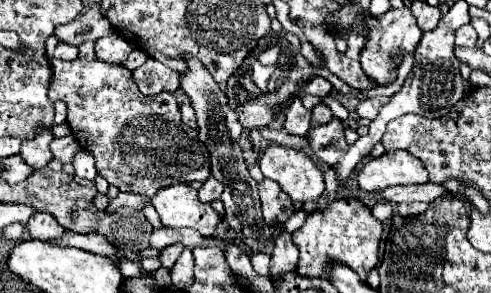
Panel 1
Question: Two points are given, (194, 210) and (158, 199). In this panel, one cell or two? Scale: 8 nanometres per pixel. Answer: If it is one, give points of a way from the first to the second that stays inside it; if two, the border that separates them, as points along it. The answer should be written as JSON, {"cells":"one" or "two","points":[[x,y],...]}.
{"cells":"one","points":[[176,203]]}

